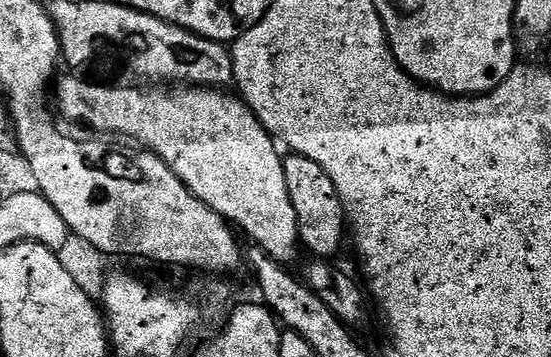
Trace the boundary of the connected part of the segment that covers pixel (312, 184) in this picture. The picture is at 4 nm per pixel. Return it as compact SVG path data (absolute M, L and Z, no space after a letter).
M293 153L282 160L284 165L284 181L288 181L288 197L292 197L292 209L296 209L296 225L298 237L303 248L306 247L322 261L330 261L342 247L342 234L347 234L348 220L346 210L340 201L340 193L336 193L336 185L332 185L332 177L312 161L312 157L304 157Z

